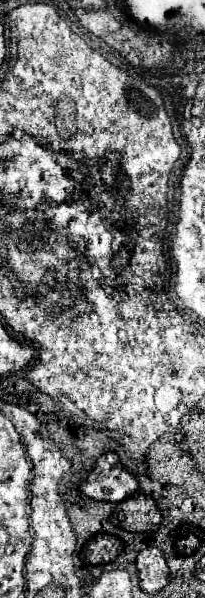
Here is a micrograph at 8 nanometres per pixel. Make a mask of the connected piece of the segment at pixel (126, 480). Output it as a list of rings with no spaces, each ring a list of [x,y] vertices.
[[[115,452],[103,454],[95,468],[91,470],[87,484],[81,484],[81,490],[95,500],[107,502],[123,502],[125,498],[133,496],[139,488],[137,478],[119,462]]]

